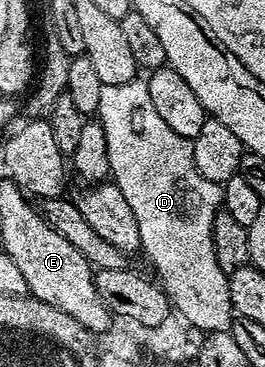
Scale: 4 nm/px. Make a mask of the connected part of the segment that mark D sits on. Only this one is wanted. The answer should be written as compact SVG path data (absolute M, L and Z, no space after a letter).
M135 78L124 82L120 86L112 86L111 84L102 85L96 116L97 119L102 121L102 125L104 126L104 138L108 138L108 162L110 163L112 183L118 187L120 194L124 194L124 199L128 202L128 206L132 206L132 214L136 214L136 226L140 226L141 251L143 253L146 252L147 258L154 263L154 268L158 271L159 276L157 276L157 279L160 281L162 287L166 289L166 295L170 298L173 310L184 314L189 319L192 329L200 330L202 334L227 331L230 327L230 321L236 315L230 301L230 295L228 294L228 282L230 278L228 273L220 266L220 262L216 262L216 254L212 246L212 222L216 213L222 208L222 185L208 182L208 178L204 178L200 174L200 170L196 170L193 143L184 139L180 134L176 134L176 130L170 129L164 123L164 118L160 118L160 113L156 111L156 106L152 106L152 94L148 94L148 86L145 79Z

